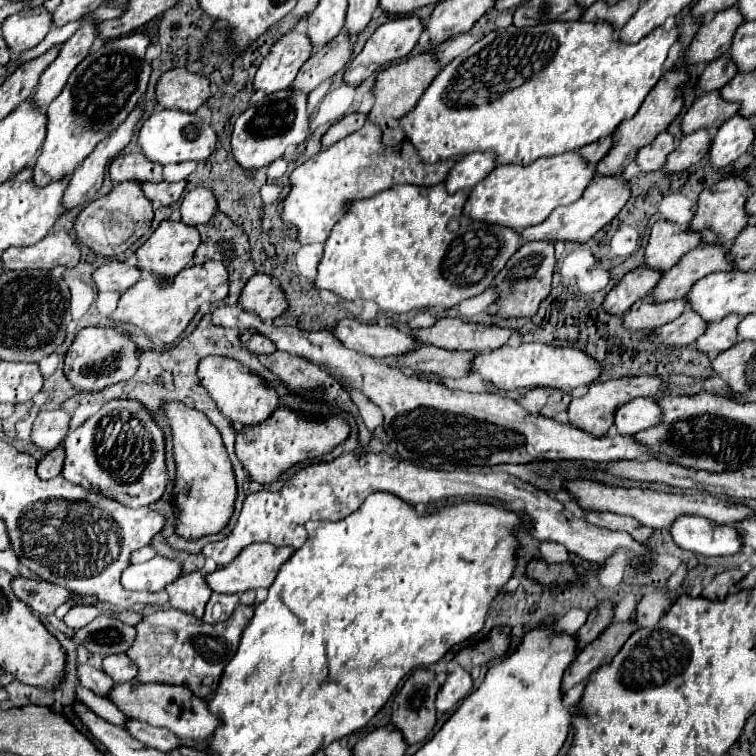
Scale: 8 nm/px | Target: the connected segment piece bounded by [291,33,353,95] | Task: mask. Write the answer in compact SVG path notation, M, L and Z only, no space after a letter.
M339 33L331 43L327 43L313 57L309 57L309 61L305 61L291 87L309 95L325 79L333 77L337 71L345 67L345 63L351 57L351 49L353 45L349 43L349 37L345 37L345 33Z

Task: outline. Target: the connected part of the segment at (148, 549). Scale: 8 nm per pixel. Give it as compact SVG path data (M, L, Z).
M145 546L132 553L130 564L137 564L148 561L156 555L156 551L151 546Z

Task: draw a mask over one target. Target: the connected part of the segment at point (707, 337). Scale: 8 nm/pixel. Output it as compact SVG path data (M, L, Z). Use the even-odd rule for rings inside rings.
M729 315L713 325L707 325L705 333L695 341L695 349L701 353L707 353L709 357L715 357L721 351L733 347L739 341L737 333L735 333L737 323L739 323L739 317Z

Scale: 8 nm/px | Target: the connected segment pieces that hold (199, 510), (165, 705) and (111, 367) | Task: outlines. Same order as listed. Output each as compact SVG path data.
M173 401L173 405L161 405L165 419L171 427L173 457L175 457L175 507L177 507L177 535L183 539L199 539L223 531L233 515L237 489L231 461L223 447L221 435L205 413Z
M129 681L129 683L115 685L109 691L107 699L113 701L117 705L117 709L125 713L125 717L147 721L147 723L151 723L155 727L165 727L165 729L173 731L177 737L183 737L183 739L207 741L213 735L213 731L217 729L217 725L219 725L219 719L213 717L207 711L205 701L195 697L187 687Z
M87 327L79 331L77 339L65 355L65 375L69 383L83 393L97 393L119 381L127 381L137 371L137 347L135 343L113 329Z

